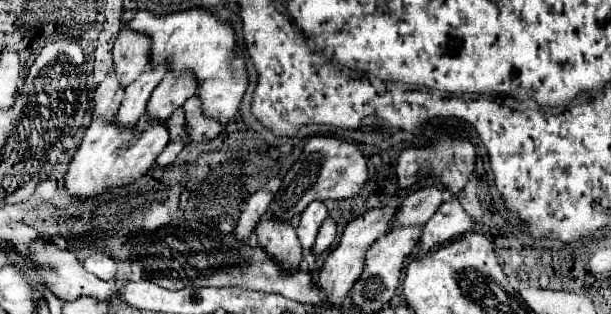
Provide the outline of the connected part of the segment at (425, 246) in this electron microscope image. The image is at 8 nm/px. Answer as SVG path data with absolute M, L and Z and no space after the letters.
M449 199L423 225L419 245L427 253L437 245L447 243L447 241L467 233L471 227L473 227L473 219L465 213L459 199Z

